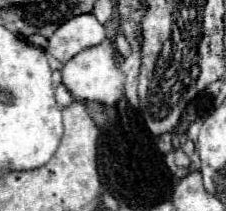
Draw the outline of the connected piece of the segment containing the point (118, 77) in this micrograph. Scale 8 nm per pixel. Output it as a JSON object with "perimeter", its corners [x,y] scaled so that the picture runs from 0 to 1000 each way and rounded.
{"perimeter":[[[465,180],[447,209],[403,218],[341,265],[323,265],[305,294],[288,294],[279,332],[279,408],[314,436],[332,474],[385,474],[385,483],[447,483],[473,502],[518,493],[553,445],[553,351],[509,294],[509,237],[491,199]]]}

